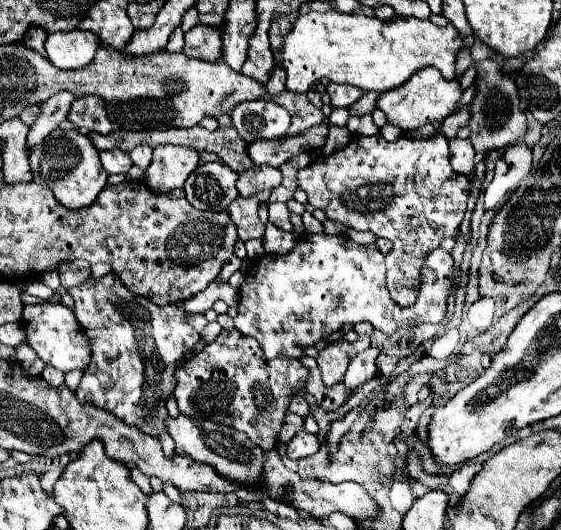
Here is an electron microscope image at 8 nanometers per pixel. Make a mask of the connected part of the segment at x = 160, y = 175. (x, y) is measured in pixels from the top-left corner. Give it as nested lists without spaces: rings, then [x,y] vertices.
[[[159,145],[153,151],[153,161],[151,161],[151,165],[147,167],[147,171],[143,175],[143,183],[147,183],[153,193],[169,193],[173,189],[181,189],[185,179],[189,177],[189,173],[197,169],[197,161],[199,161],[199,153],[191,147]]]

